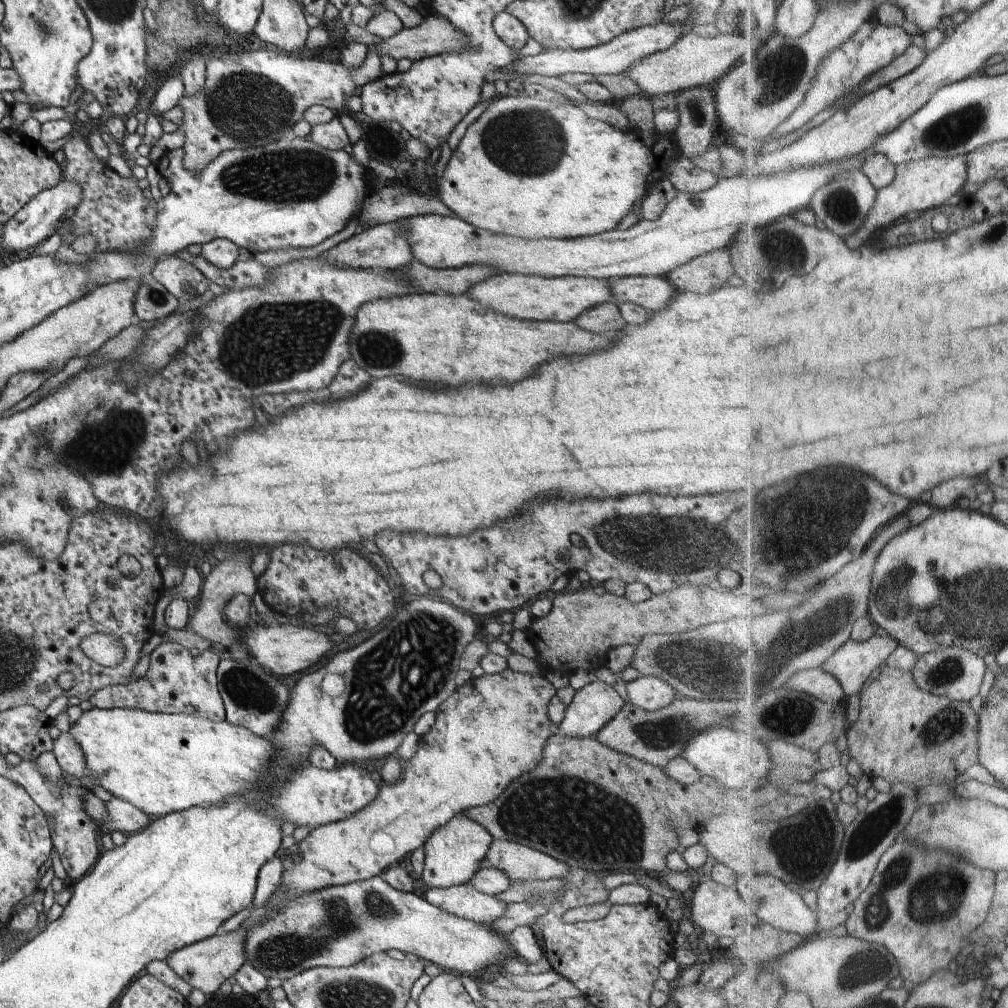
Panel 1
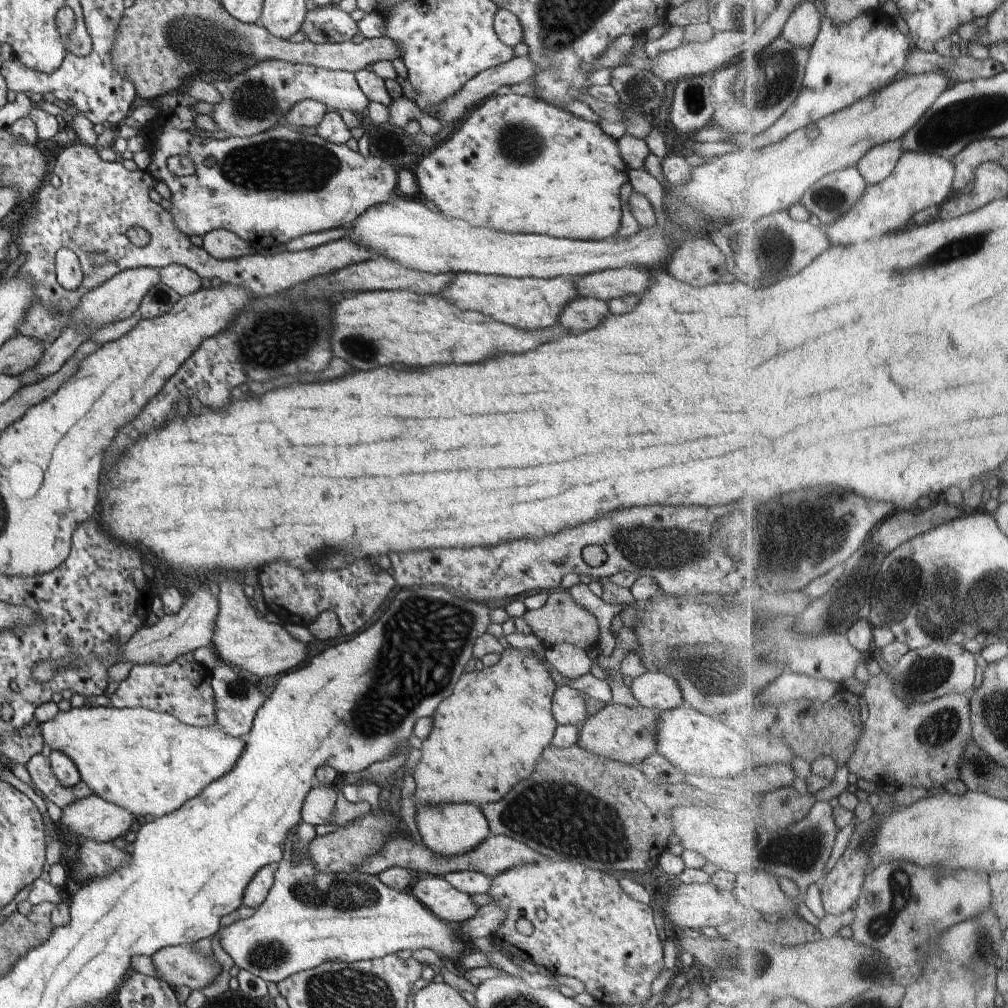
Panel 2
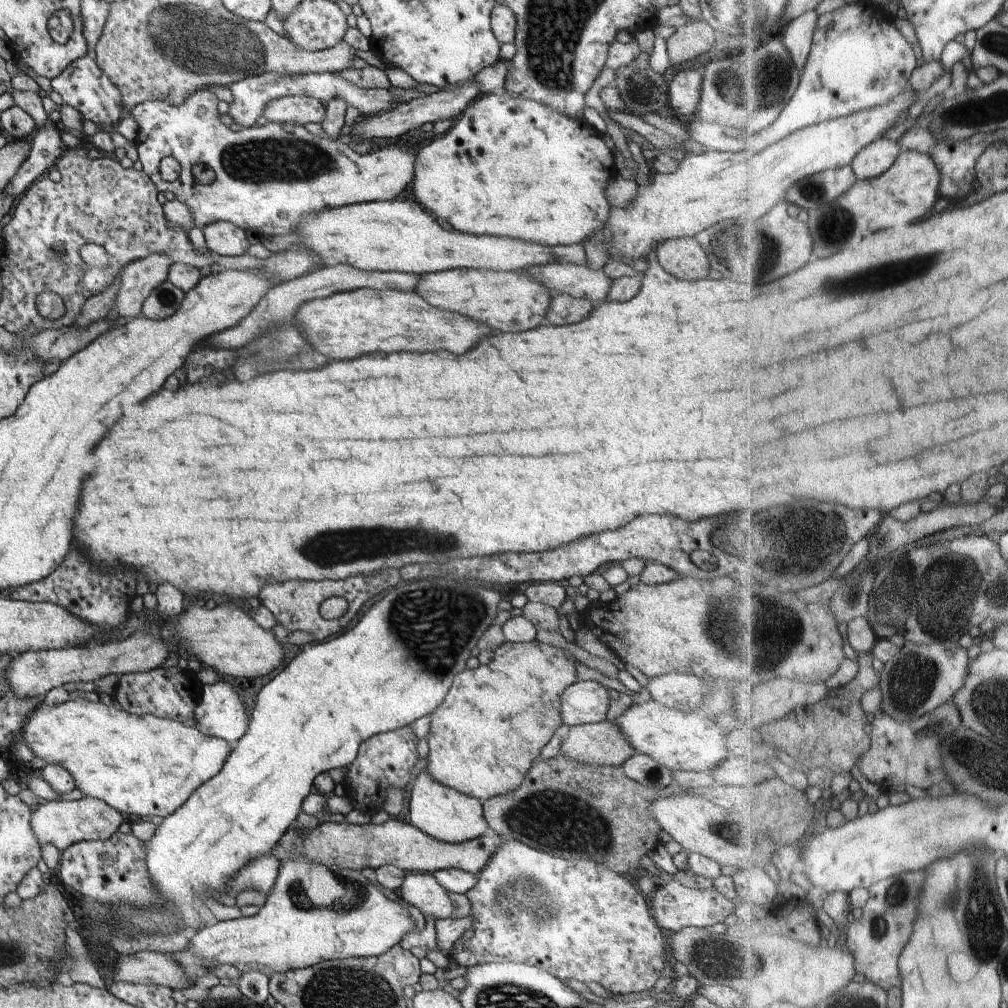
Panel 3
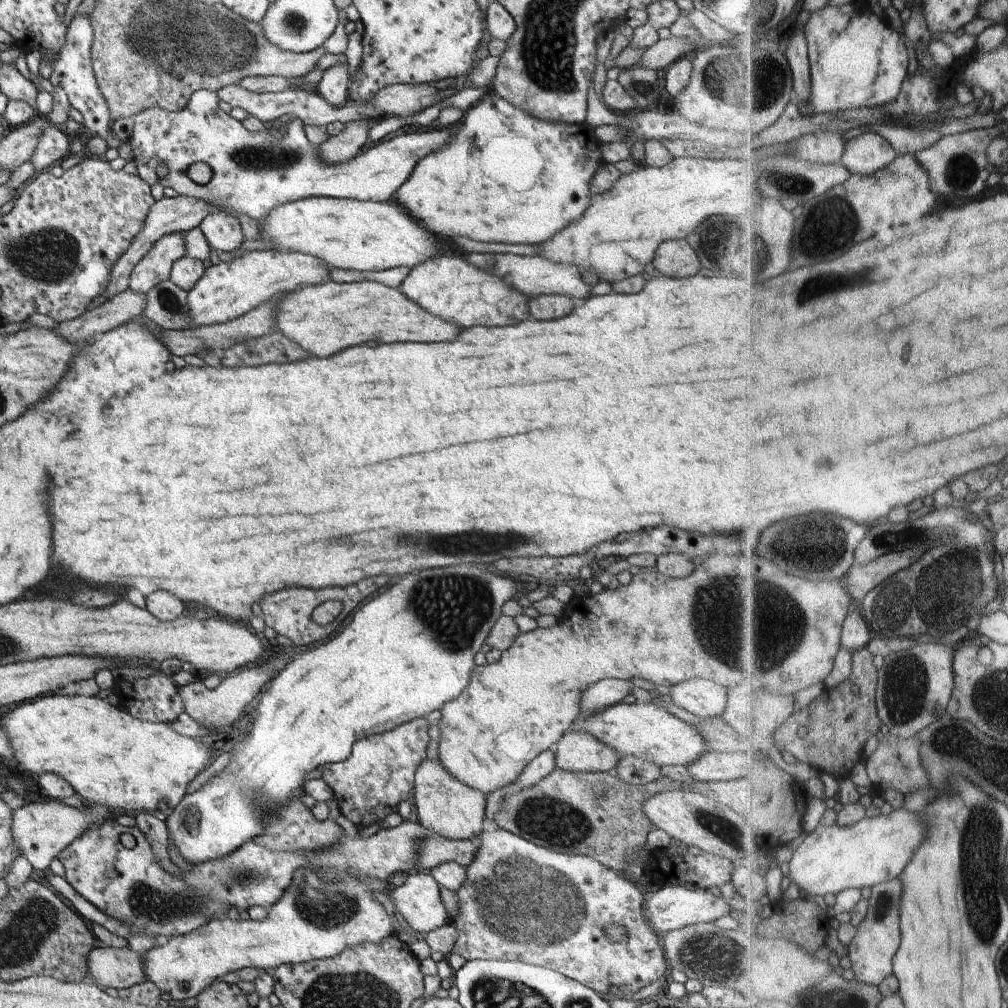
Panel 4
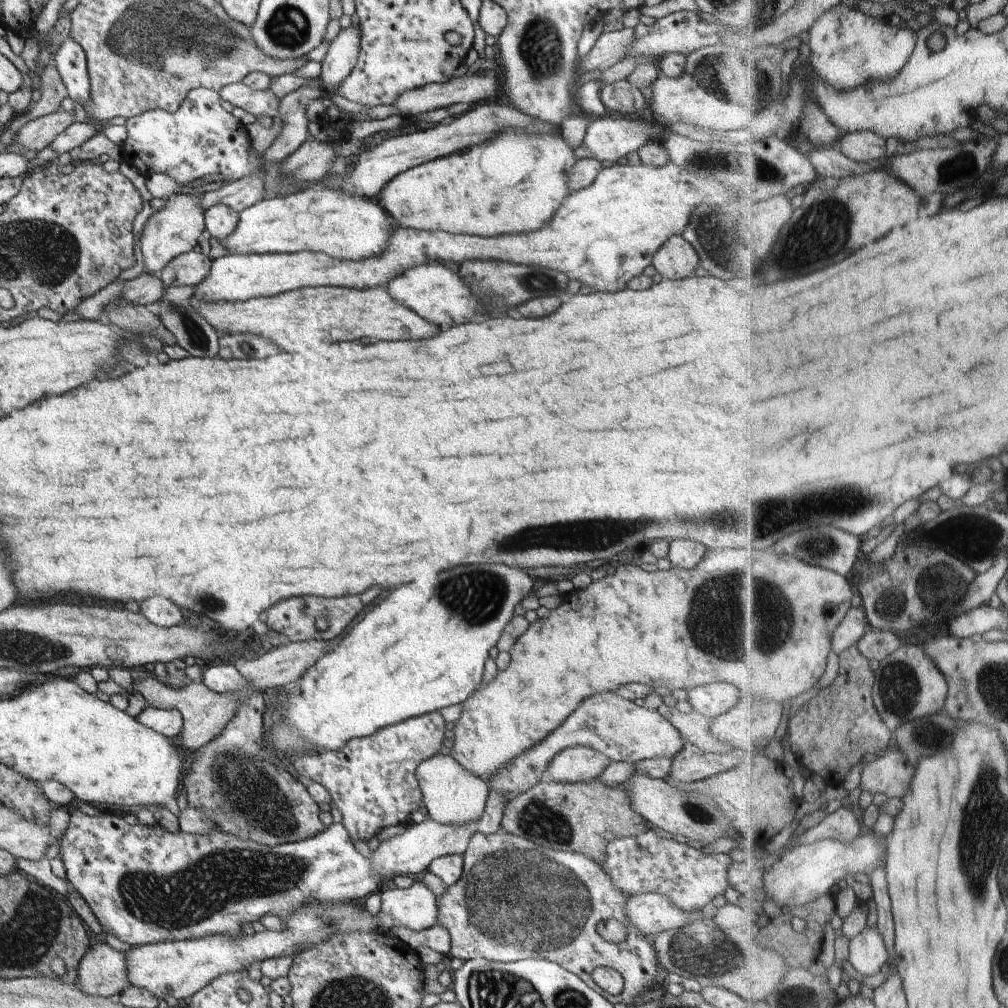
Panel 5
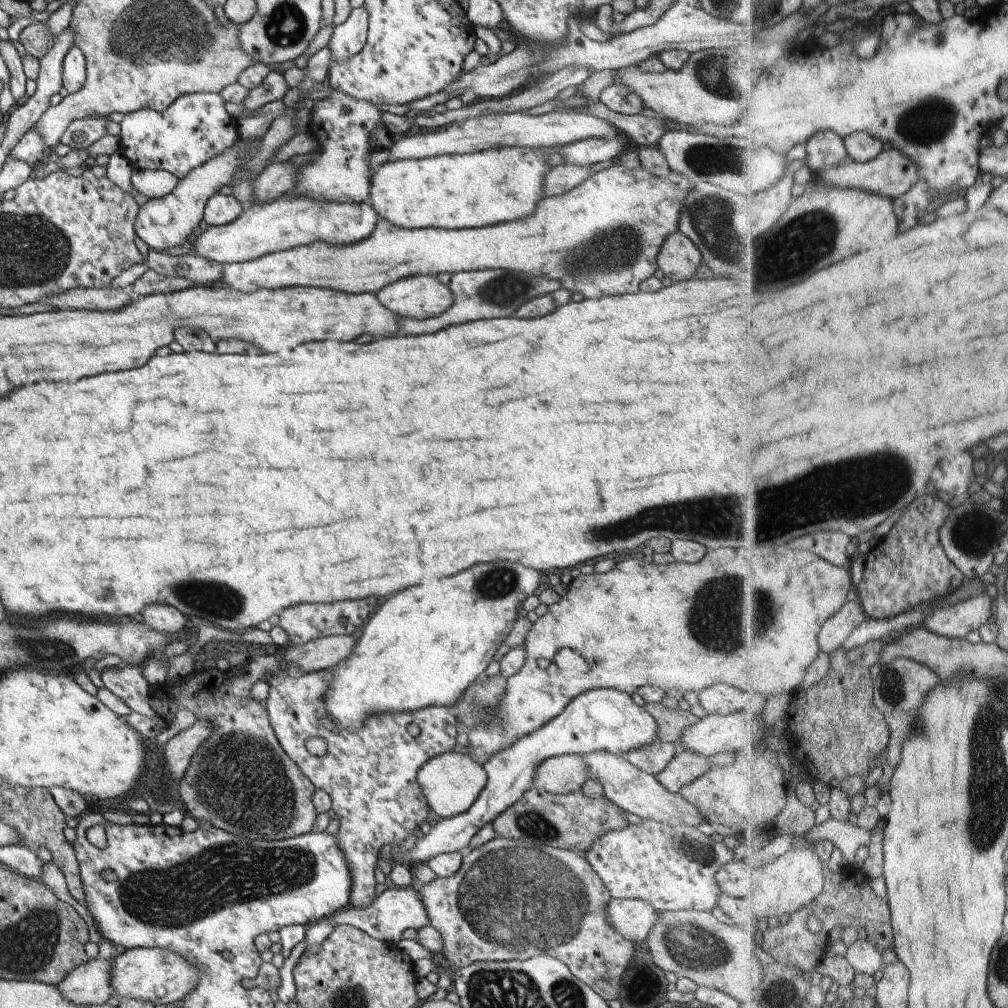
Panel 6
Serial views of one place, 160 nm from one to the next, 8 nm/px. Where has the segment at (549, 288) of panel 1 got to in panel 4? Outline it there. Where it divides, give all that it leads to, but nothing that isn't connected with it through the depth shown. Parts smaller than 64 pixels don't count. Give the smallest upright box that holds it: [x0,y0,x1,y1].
[398,254,531,330]

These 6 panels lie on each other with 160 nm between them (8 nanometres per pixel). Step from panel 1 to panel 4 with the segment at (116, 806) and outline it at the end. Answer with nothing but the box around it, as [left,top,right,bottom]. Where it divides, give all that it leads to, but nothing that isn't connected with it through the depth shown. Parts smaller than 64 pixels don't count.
[11,797,110,872]

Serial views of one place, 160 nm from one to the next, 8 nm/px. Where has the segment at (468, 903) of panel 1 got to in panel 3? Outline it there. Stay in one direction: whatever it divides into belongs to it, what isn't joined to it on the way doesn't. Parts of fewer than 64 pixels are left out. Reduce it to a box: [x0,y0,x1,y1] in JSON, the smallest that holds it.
[397,871,454,919]

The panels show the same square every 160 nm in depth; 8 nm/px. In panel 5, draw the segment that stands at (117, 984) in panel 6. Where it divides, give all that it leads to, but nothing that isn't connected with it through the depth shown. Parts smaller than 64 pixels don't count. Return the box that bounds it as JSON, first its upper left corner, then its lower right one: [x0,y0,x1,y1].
[124,902,378,1000]

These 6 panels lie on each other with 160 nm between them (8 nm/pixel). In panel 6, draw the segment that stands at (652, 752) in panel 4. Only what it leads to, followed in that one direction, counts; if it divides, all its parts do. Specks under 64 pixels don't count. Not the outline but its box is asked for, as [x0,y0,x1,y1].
[394,688,658,866]

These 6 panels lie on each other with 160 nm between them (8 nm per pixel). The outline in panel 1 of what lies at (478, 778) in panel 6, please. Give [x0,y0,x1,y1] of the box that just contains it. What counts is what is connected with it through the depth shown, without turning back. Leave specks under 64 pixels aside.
[422,813,493,888]

